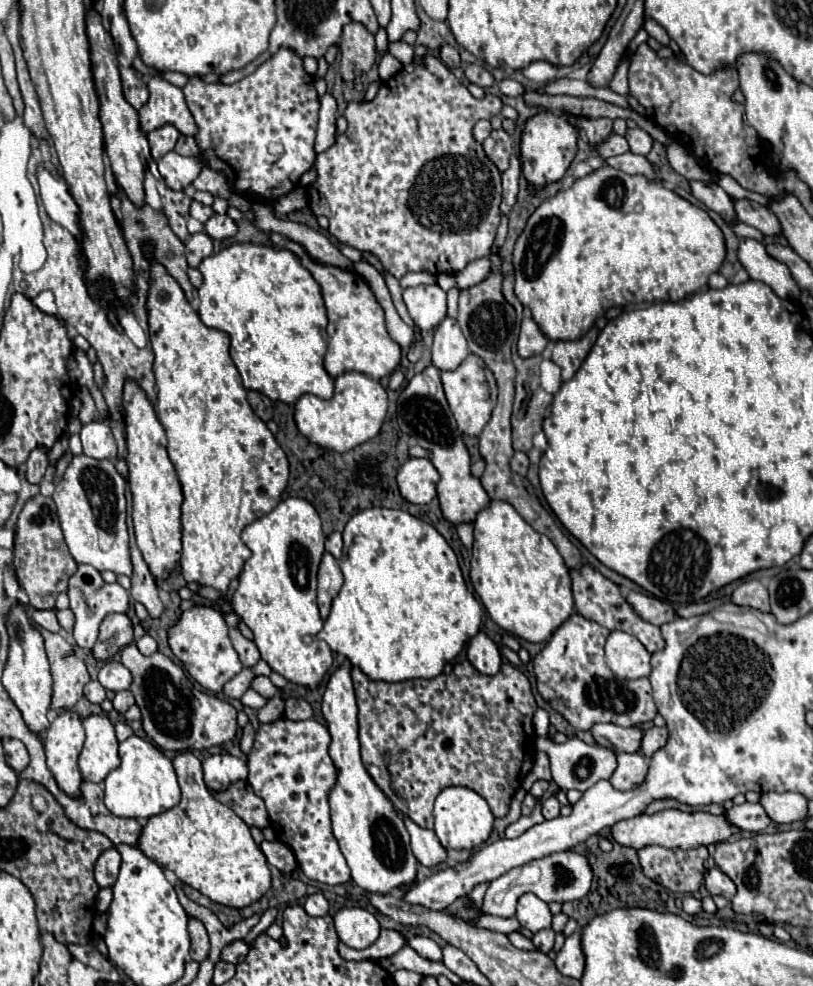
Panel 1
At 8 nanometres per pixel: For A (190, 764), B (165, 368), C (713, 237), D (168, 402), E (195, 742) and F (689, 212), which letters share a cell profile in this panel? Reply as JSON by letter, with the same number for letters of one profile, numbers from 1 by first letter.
{"A":1,"B":2,"C":3,"D":2,"E":4,"F":3}

